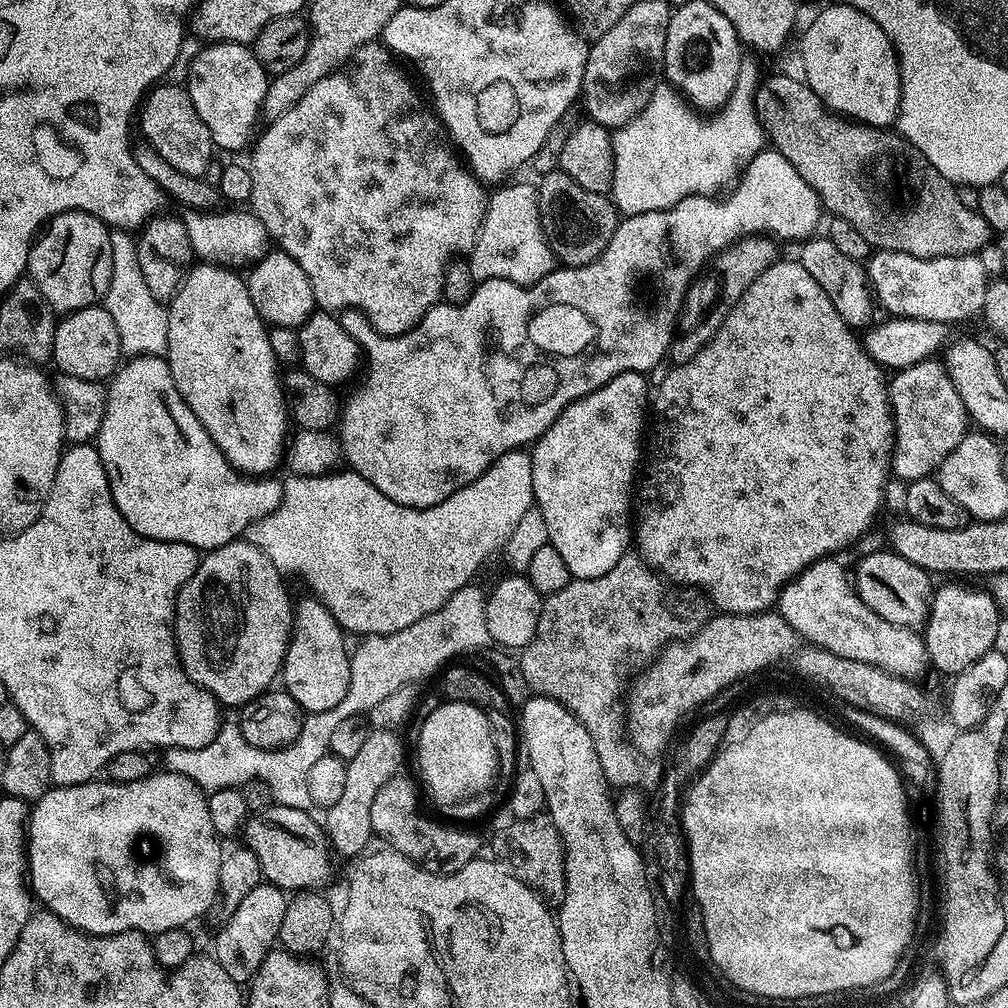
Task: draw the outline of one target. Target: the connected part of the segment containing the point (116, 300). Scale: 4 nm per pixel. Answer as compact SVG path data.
M128 230L110 231L110 250L112 251L112 273L102 307L108 311L110 318L114 318L121 353L129 357L164 356L170 348L168 309L162 301L154 298L154 294L150 294L150 286L146 286L146 278L142 278L133 233Z

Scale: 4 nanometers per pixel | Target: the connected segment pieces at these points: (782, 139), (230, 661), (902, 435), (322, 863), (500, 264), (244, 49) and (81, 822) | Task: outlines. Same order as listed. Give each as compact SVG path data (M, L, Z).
M792 76L763 79L755 101L756 113L771 147L798 170L806 186L813 188L823 211L850 222L873 249L929 260L978 254L993 239L994 233L986 218L982 218L980 212L962 206L956 193L957 185L942 178L942 174L938 174L938 170L934 170L928 159L899 131L872 128L825 108L824 100L797 77L796 80Z
M245 538L231 540L226 546L213 548L201 555L200 563L197 564L194 574L182 586L182 590L176 599L176 652L180 655L180 667L198 686L202 686L211 696L215 696L221 705L236 704L243 706L250 703L256 696L269 691L273 687L272 679L281 675L284 667L284 655L288 649L288 641L292 635L292 618L294 615L293 597L288 597L288 588L285 577L275 568L274 562L267 557L263 550Z
M923 362L910 365L897 371L891 377L888 394L892 402L892 415L896 422L896 447L892 454L892 472L900 475L904 482L923 480L931 477L940 467L946 454L962 442L964 433L969 431L968 411L964 408L962 398L958 398L958 390L954 390L954 382L948 376L943 363Z
M278 803L247 817L242 829L243 843L258 858L261 877L275 888L316 890L331 878L334 852L327 832L312 818L307 812Z
M507 184L500 186L505 188L498 189L493 196L491 193L487 197L488 208L484 212L484 221L466 262L477 282L502 278L515 284L531 286L554 270L552 247L540 225L537 193L528 192L524 184Z
M212 42L201 48L204 49L188 64L186 89L190 101L206 124L217 149L225 148L228 152L244 147L247 149L254 136L254 120L264 105L269 73L255 57L251 47Z
M167 770L153 771L146 778L142 778L138 782L126 782L125 784L113 784L111 782L89 782L87 784L69 784L67 786L53 786L48 789L48 793L40 800L35 801L34 807L31 809L28 817L28 823L26 825L26 851L28 853L28 876L30 877L30 888L34 893L35 899L40 900L47 911L55 913L56 916L67 921L73 927L76 927L84 932L91 933L92 936L113 936L119 932L142 932L145 934L155 934L162 930L172 930L174 928L183 928L191 925L191 920L196 920L199 916L204 915L206 912L213 911L216 895L218 894L218 870L222 866L222 858L224 852L220 844L222 844L221 837L217 836L214 830L214 822L210 822L210 806L208 805L208 798L206 792L199 785L195 784L188 777L184 777L180 773L174 773Z

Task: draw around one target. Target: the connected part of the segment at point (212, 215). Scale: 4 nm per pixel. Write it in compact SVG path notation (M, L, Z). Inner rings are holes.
M192 210L187 213L189 216L185 215L183 217L186 230L190 234L193 253L201 261L209 264L219 264L222 268L244 270L253 264L257 264L263 256L268 255L270 251L268 231L251 210L220 211Z

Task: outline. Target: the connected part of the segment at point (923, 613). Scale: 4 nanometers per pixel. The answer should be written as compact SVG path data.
M894 551L872 552L864 556L854 568L856 593L878 614L878 618L886 618L886 622L894 622L894 626L923 629L928 622L928 610L932 606L934 595L933 577L924 572L914 562L906 562Z

